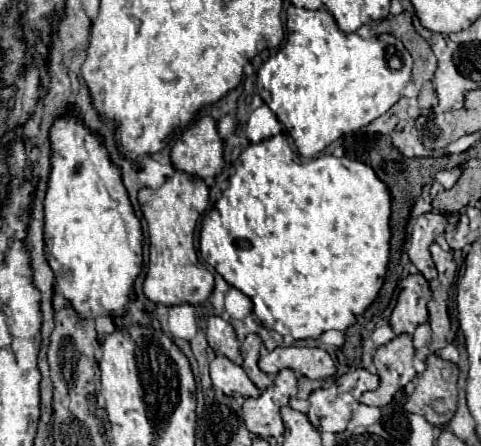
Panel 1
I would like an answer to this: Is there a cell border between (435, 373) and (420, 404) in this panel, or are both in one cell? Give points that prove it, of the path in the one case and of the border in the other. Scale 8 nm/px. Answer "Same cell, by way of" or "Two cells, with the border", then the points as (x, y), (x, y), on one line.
Same cell, by way of (428, 391)

